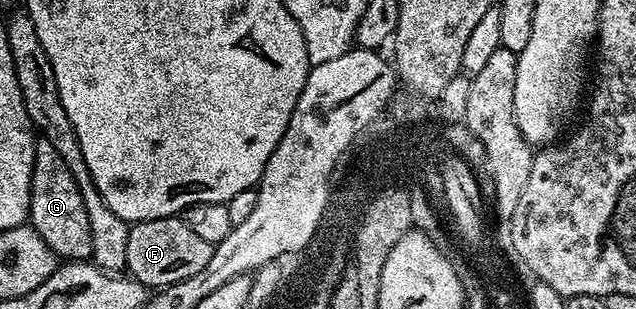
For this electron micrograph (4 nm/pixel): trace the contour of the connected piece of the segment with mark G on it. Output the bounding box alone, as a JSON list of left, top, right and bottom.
[28,138,92,261]

